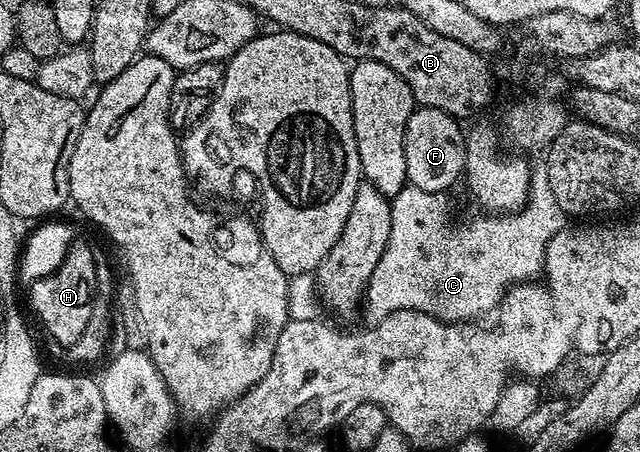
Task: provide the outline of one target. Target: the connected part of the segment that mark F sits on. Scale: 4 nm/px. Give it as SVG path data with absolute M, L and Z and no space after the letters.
M418 107L406 126L406 182L425 191L449 192L454 182L463 178L466 169L466 137L463 124L444 109Z

